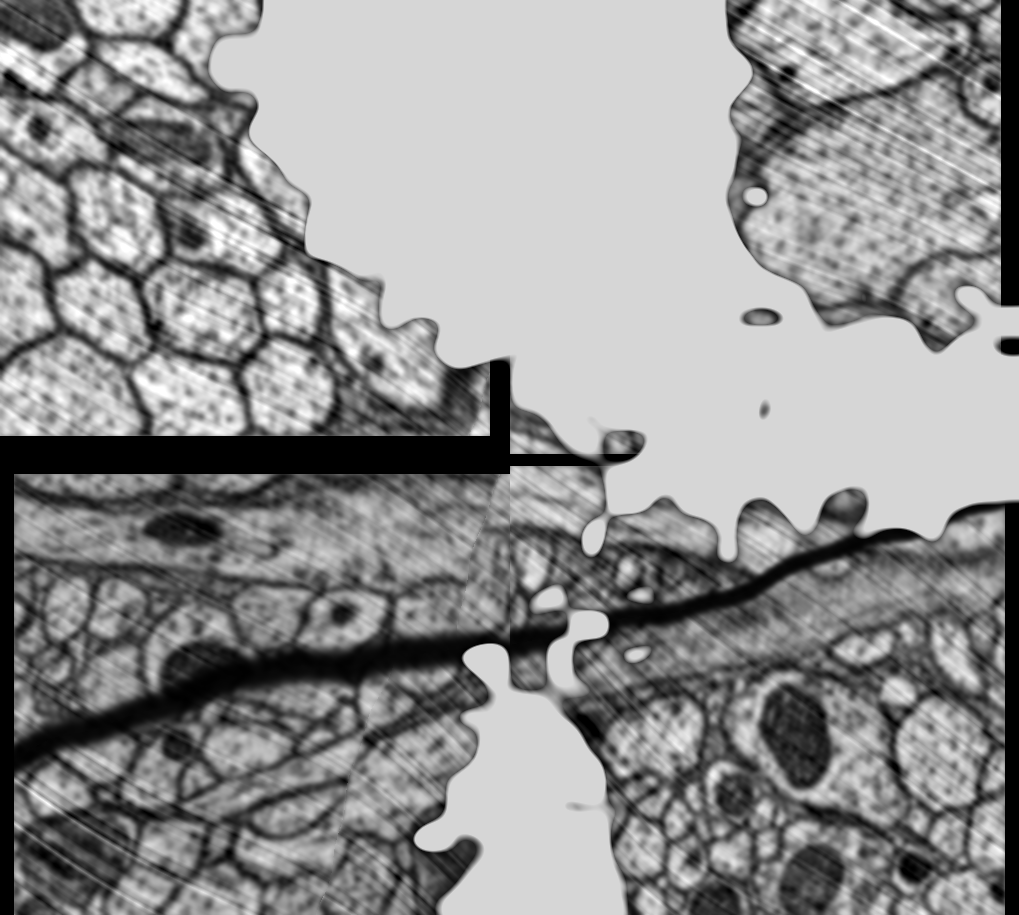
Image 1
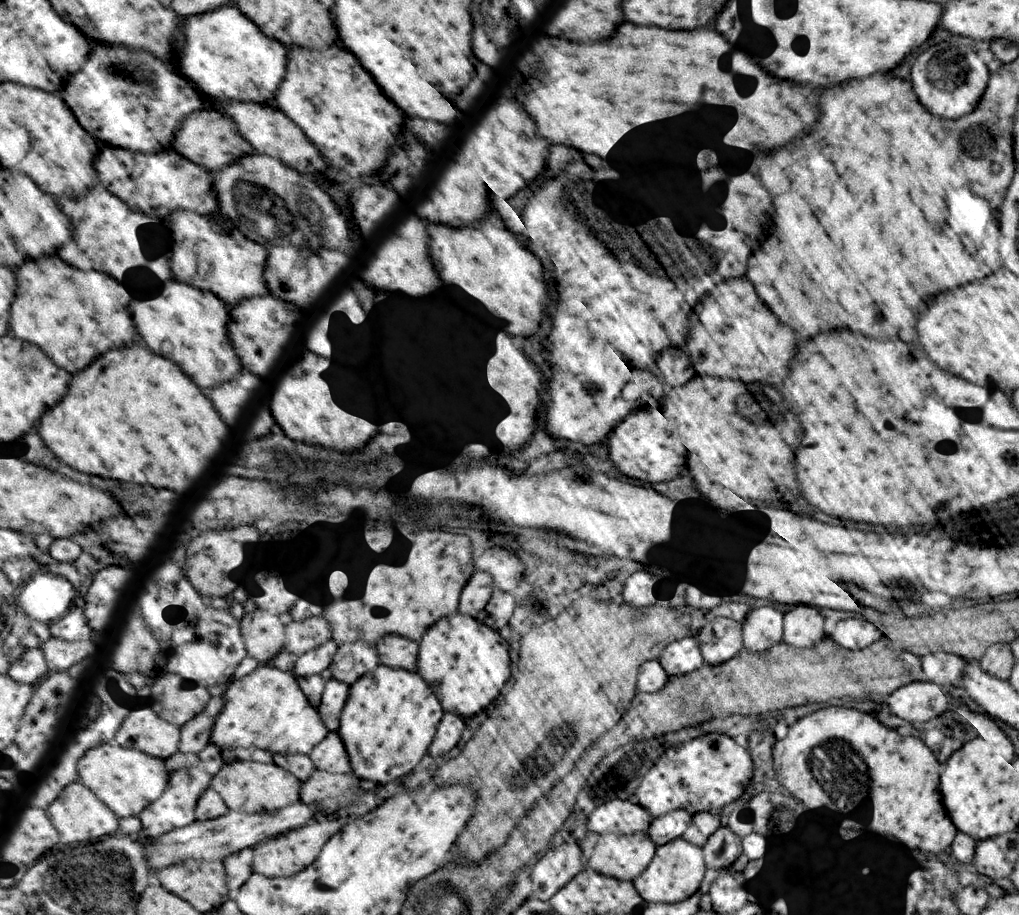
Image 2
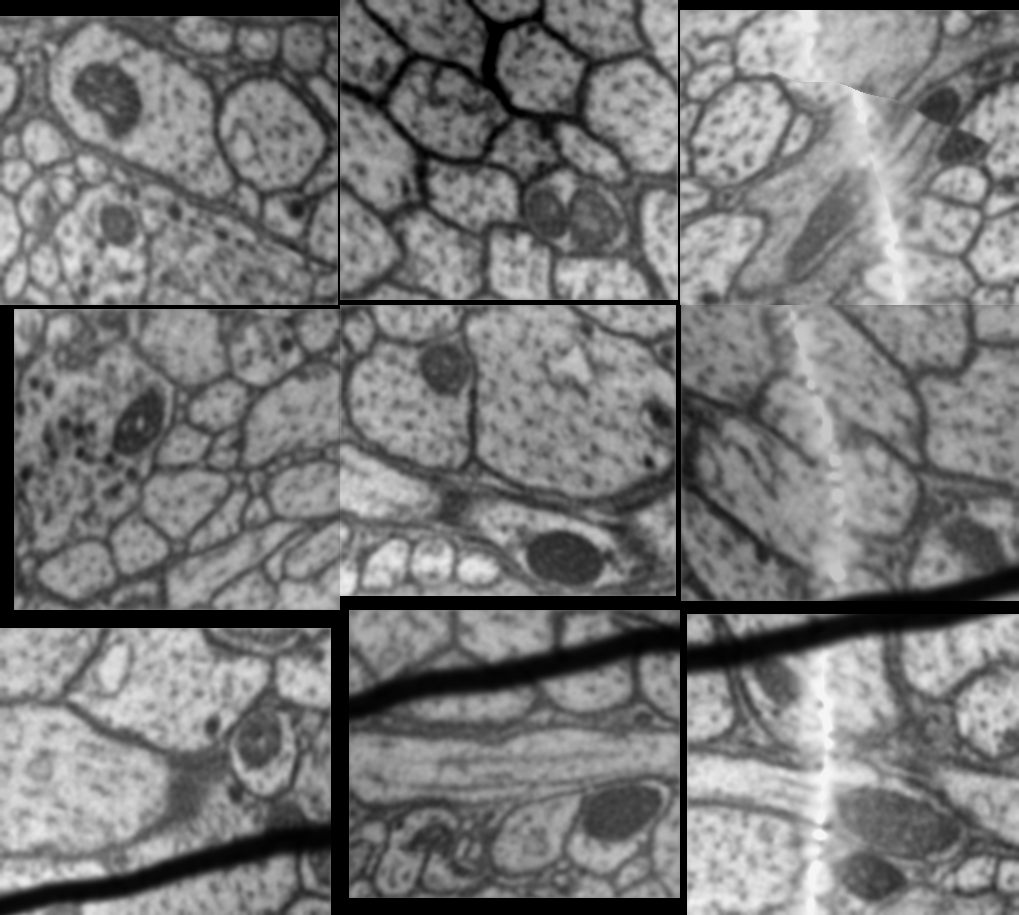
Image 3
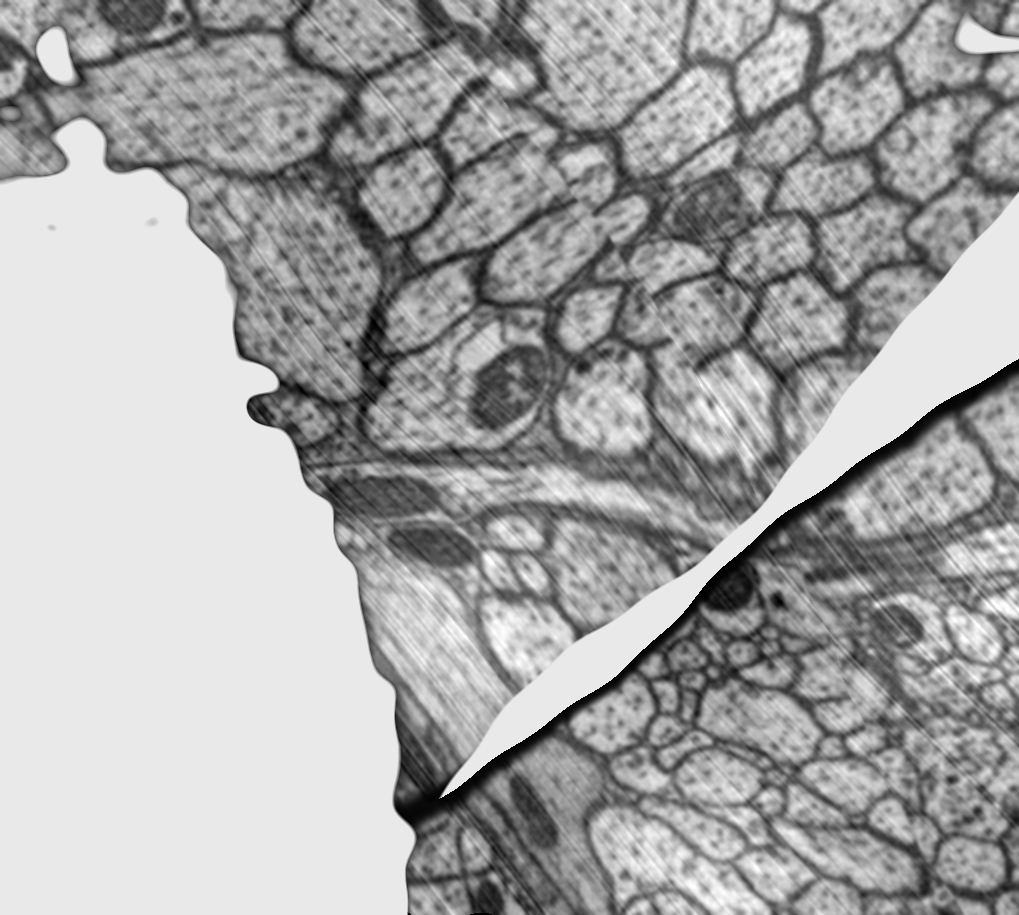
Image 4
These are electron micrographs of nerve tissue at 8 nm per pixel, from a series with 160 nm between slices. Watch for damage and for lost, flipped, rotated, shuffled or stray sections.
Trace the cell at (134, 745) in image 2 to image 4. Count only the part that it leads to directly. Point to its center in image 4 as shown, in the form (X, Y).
(888, 769)

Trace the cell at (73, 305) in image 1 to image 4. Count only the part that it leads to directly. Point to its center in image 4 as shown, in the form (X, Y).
(795, 315)

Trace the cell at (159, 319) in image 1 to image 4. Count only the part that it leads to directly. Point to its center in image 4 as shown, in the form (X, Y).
(687, 318)

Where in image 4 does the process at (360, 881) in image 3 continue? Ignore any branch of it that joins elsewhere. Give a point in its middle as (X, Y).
(1017, 661)

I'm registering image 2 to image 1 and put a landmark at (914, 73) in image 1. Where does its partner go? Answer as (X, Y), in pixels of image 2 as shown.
(864, 56)

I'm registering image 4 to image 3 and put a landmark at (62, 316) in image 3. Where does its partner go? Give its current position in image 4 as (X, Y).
(991, 679)

